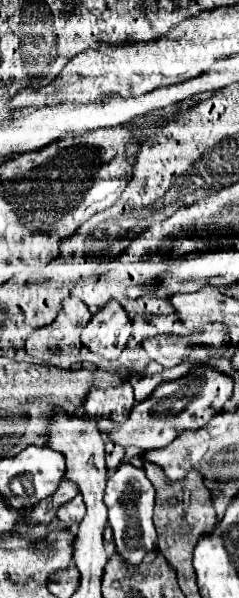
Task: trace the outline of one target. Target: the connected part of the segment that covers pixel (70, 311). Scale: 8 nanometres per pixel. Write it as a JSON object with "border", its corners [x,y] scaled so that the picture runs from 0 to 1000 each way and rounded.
{"border":[[[276,498],[268,515],[243,525],[234,538],[209,545],[159,548],[134,555],[134,562],[109,572],[109,589],[126,595],[167,595],[209,589],[209,592],[318,592],[343,575],[335,575],[335,548],[368,542],[385,532],[368,512],[326,502],[326,498]]]}

